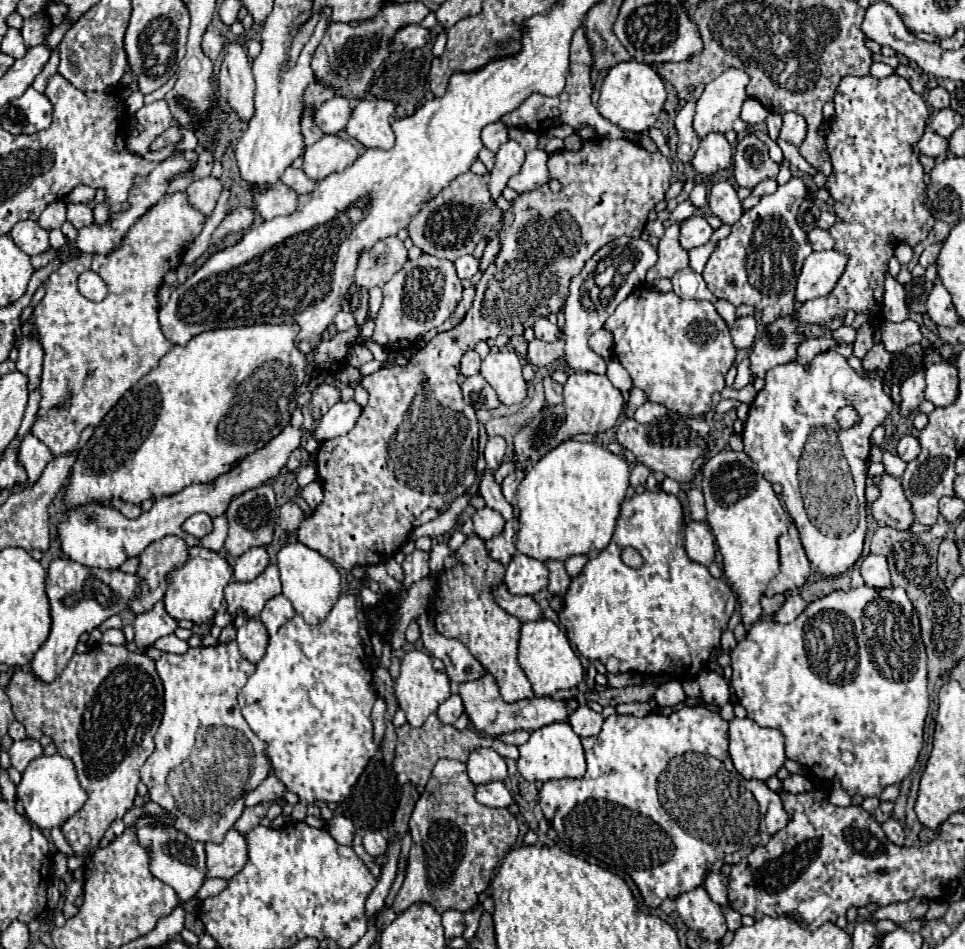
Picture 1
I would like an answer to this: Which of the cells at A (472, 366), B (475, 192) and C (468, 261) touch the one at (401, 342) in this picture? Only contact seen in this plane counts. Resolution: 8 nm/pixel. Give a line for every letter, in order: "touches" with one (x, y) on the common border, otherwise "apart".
A: apart
B: touches (438, 257)
C: touches (456, 271)

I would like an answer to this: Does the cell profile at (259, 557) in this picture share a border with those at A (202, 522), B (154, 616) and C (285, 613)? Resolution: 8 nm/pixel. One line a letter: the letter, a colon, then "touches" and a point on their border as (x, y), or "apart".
A: apart
B: apart
C: apart

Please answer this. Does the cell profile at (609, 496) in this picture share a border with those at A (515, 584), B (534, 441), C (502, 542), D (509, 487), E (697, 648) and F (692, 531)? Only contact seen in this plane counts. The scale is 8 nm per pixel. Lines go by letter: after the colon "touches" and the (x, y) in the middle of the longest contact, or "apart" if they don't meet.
A: touches (532, 557)
B: touches (548, 452)
C: touches (516, 536)
D: touches (518, 488)
E: touches (614, 530)
F: apart

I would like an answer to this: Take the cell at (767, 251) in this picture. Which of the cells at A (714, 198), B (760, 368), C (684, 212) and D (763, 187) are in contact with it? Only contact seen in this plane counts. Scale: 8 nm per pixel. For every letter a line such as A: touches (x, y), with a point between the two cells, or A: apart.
A: touches (738, 218)
B: touches (779, 318)
C: apart
D: touches (771, 193)

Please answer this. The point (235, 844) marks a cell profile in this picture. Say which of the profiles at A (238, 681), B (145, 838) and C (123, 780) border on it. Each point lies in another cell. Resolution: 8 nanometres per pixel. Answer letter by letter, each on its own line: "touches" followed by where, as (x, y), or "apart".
A: touches (221, 841)
B: touches (205, 861)
C: apart

